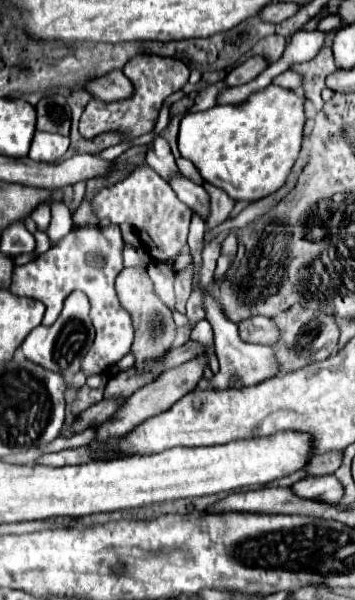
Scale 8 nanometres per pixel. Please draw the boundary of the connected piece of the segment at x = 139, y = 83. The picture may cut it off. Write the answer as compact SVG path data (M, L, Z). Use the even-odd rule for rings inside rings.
M138 54L132 60L126 62L124 66L126 78L132 80L136 94L132 100L126 102L112 102L106 104L102 100L90 100L88 106L84 108L84 114L80 118L80 134L84 138L94 138L102 132L128 132L126 140L132 140L136 136L142 136L154 128L154 122L158 118L158 110L162 102L176 90L180 90L188 82L190 68L178 60L178 58L168 58L168 56L156 56L156 54Z

